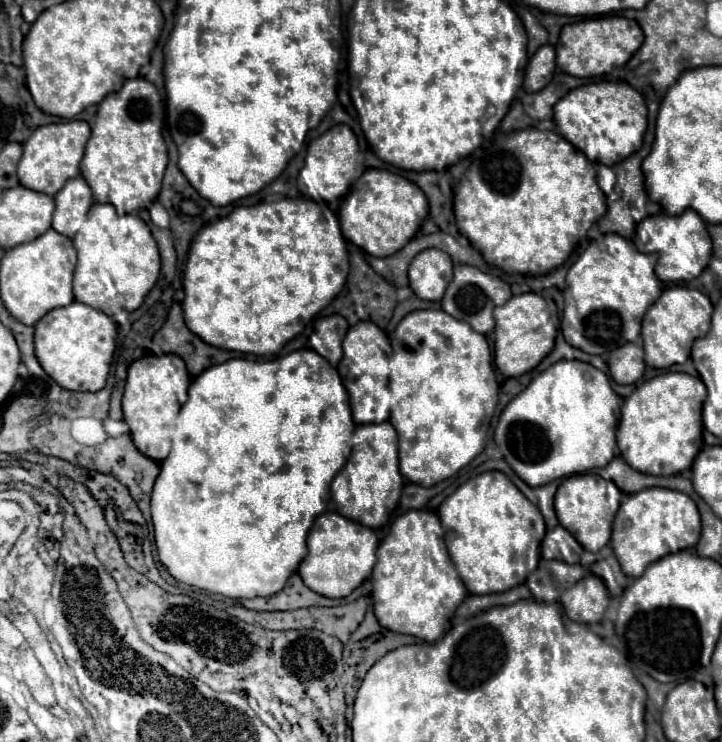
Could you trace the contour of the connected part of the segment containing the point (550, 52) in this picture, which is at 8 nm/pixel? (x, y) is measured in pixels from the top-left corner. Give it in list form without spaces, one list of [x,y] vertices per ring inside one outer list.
[[[546,44],[528,62],[524,76],[524,90],[526,92],[538,92],[538,90],[542,90],[552,80],[554,66],[556,66],[554,46]]]

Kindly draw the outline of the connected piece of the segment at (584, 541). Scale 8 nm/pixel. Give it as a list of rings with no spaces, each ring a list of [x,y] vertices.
[[[578,474],[566,478],[556,492],[554,508],[560,524],[588,550],[600,552],[610,540],[612,520],[618,511],[621,501],[621,490],[612,482],[598,474]]]

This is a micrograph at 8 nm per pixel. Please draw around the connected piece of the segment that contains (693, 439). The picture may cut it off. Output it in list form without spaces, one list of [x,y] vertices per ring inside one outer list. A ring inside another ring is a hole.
[[[684,372],[663,373],[637,385],[622,404],[622,418],[616,428],[622,458],[634,470],[654,476],[672,476],[688,470],[703,446],[702,409],[706,397],[702,380]]]

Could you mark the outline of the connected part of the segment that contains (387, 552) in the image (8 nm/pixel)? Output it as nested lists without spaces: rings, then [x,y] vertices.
[[[408,510],[398,516],[387,536],[379,543],[376,556],[378,560],[370,580],[374,614],[380,626],[426,642],[440,638],[464,600],[466,586],[448,556],[438,516],[428,510]]]

